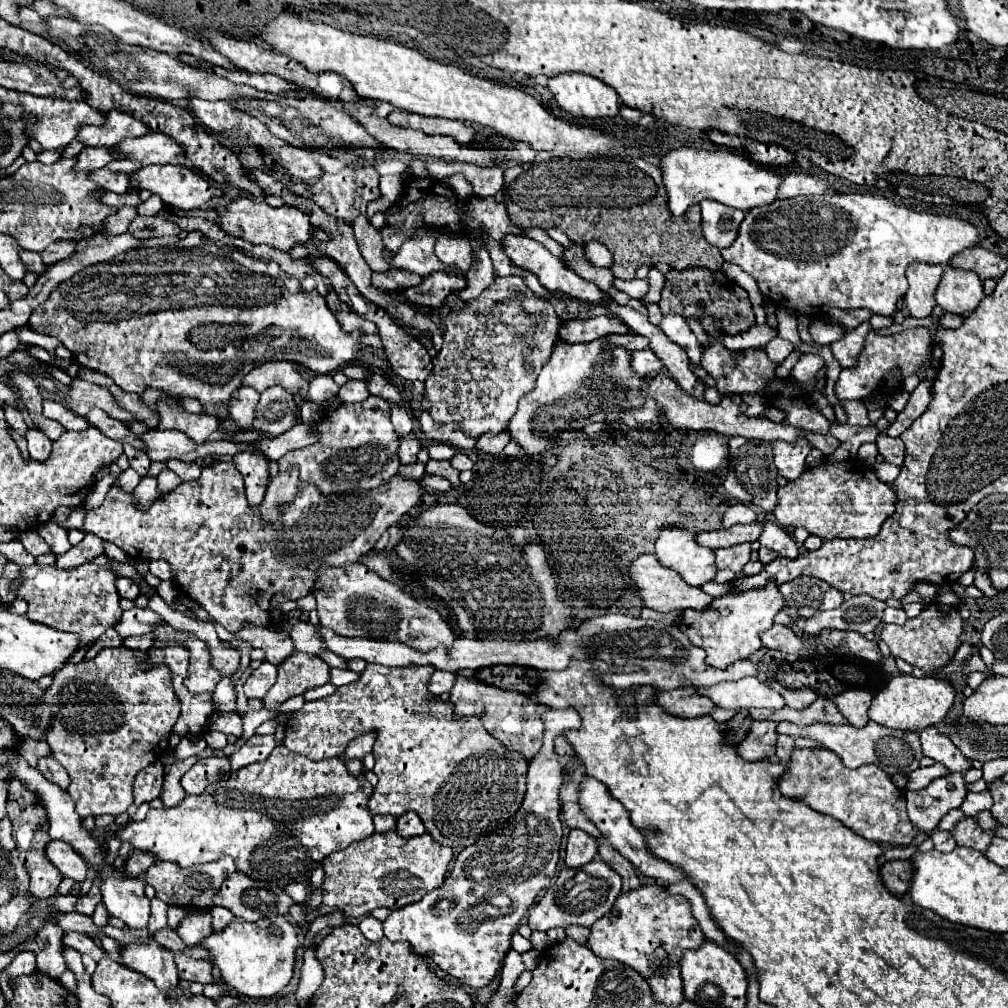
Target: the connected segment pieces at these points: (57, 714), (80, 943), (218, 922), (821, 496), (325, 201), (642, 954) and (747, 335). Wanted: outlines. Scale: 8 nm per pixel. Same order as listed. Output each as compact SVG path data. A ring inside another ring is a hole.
M124 646L102 648L92 660L64 664L52 676L54 682L46 690L46 702L54 712L54 720L46 730L46 742L52 756L64 764L70 776L68 794L72 796L80 818L100 814L118 816L126 812L132 804L134 776L148 764L160 760L160 756L168 750L168 738L178 720L180 704L174 696L174 688L170 688L170 670L164 664L158 664L158 668L138 668L138 660L142 660L142 656L146 656L146 650L132 650ZM60 696L68 696L68 700L62 702ZM88 696L114 696L114 700L90 702Z
M74 932L74 934L64 934L64 942L68 944L68 946L72 946L72 948L76 948L80 954L88 954L88 956L92 956L94 960L100 960L106 952L100 948L100 946L96 946L94 944L94 940L90 938L90 936L86 936L86 934L78 934L78 932Z
M222 906L212 908L210 914L212 914L212 926L214 926L214 930L222 930L226 924L230 924L230 920L234 920L234 914L228 908L222 908Z
M850 460L838 464L824 462L824 466L804 470L804 474L798 480L778 488L778 504L774 506L772 514L780 526L794 526L794 528L802 526L810 534L820 536L822 540L832 540L832 538L874 538L878 536L882 524L890 518L890 514L894 514L894 510L896 510L894 488L890 484L880 482L876 472L864 462Z
M364 166L364 168L345 167L339 172L325 173L317 181L318 194L322 197L316 197L316 182L311 186L310 193L312 200L322 209L326 214L352 222L356 216L365 215L368 202L380 198L380 190L378 190L378 178L380 174L376 172L374 166Z
M646 884L638 890L630 890L626 894L620 894L614 908L604 914L592 928L588 936L588 946L598 958L614 958L630 968L634 968L640 976L644 976L650 984L650 990L654 990L654 1004L666 1004L666 1006L678 1006L684 1002L684 990L682 990L682 978L680 978L680 960L686 950L696 950L706 942L706 936L698 924L698 920L692 916L692 904L684 896L672 896L658 884Z
M768 324L764 326L752 326L750 330L738 334L738 336L722 336L722 346L728 350L744 350L744 348L756 348L756 346L766 346L768 340L776 336L776 330L770 328Z

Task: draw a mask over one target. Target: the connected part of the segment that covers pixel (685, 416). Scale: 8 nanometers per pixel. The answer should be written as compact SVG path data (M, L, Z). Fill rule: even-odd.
M656 374L652 378L646 380L646 388L640 390L640 394L646 400L654 400L658 404L660 416L666 420L666 424L670 424L672 428L682 428L682 430L714 430L722 436L744 436L744 438L760 438L760 440L784 440L784 442L796 442L800 434L806 434L806 440L818 448L824 456L832 454L838 448L838 440L834 440L832 434L816 434L816 432L802 432L800 428L788 426L788 424L776 424L764 416L758 418L750 418L746 414L742 414L738 410L738 396L722 396L720 404L708 404L706 400L698 400L690 394L686 394L672 378L664 376L664 374Z

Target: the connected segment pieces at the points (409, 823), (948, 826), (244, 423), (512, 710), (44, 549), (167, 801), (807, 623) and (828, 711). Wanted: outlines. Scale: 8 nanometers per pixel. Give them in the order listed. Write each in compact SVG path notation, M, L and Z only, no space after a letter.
M406 812L404 816L398 818L398 822L396 822L396 832L398 832L398 836L402 836L402 838L414 838L414 836L424 834L426 830L424 830L424 824L422 824L422 820L418 818L416 812Z
M959 808L954 809L957 811L950 811L948 814L946 814L942 820L940 821L940 824L938 825L938 828L943 831L951 831L954 829L956 824L960 821L960 819L964 816L962 811Z
M242 386L238 392L234 392L232 404L230 404L230 418L238 430L246 432L252 428L258 398L260 398L258 392L248 386Z
M456 674L456 682L450 690L450 700L454 702L456 716L478 716L482 718L484 728L500 740L506 748L520 752L526 760L534 758L542 746L542 720L538 714L538 706L518 692L490 688L490 684L478 684L478 680L470 680L468 676Z
M22 532L20 540L24 544L24 548L32 554L32 556L40 556L40 554L48 554L50 546L44 542L44 538L38 532Z
M190 756L182 762L176 762L170 760L172 766L166 766L166 776L164 776L164 788L162 788L162 800L164 800L164 806L170 808L170 806L176 806L184 796L184 788L180 786L180 778L186 774L186 770L190 766L194 766L200 758L198 756Z
M860 594L860 596L846 598L844 604L834 610L816 612L814 616L800 618L800 620L790 618L788 610L778 610L778 616L774 616L774 622L784 624L784 626L798 624L810 636L816 636L818 632L824 632L826 628L854 630L854 632L866 634L866 632L872 632L878 628L878 624L882 622L884 608L886 608L886 604L882 600Z
M818 698L812 706L808 706L806 710L792 710L788 706L780 708L780 710L770 710L770 708L752 708L748 710L752 720L772 720L772 722L794 722L798 726L806 726L806 724L814 724L814 722L828 722L828 724L846 724L846 718L840 714L840 710L836 708L836 704L830 698Z

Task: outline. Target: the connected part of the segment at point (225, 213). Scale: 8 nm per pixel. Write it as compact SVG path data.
M236 198L228 206L217 206L215 210L218 212L216 222L226 234L242 238L250 244L268 244L272 248L288 252L292 246L306 244L310 240L310 232L312 232L310 218L294 206L272 208L272 206L268 206L266 202L260 202L260 200L256 202L256 200L250 200L250 198Z

